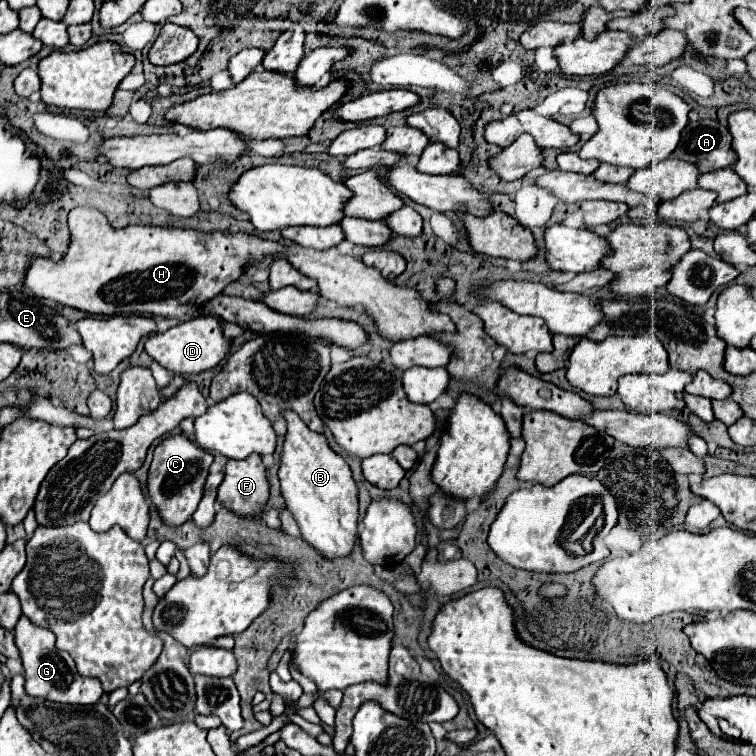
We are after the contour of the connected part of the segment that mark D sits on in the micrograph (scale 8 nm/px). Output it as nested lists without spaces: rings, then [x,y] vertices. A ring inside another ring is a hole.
[[[211,314],[195,316],[175,328],[169,328],[161,334],[151,334],[145,342],[145,352],[159,362],[163,368],[183,376],[183,374],[199,374],[211,368],[217,368],[221,362],[227,360],[231,348],[231,338],[225,338],[223,324],[219,318]]]

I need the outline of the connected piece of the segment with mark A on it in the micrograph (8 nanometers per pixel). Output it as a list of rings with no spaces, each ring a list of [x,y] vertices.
[[[717,120],[689,122],[673,156],[697,164],[699,172],[729,168],[737,160],[731,148],[729,128]]]

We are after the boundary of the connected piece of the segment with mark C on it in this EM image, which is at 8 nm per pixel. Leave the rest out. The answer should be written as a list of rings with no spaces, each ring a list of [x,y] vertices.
[[[171,434],[155,448],[153,462],[149,466],[147,488],[151,502],[159,508],[159,514],[167,526],[181,526],[193,516],[203,496],[203,484],[211,462],[213,454],[193,444],[185,434]]]

